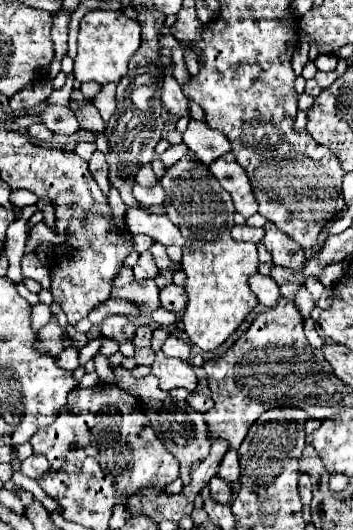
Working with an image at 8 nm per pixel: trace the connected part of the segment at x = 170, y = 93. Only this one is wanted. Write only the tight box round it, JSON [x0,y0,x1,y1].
[161,64,189,118]

